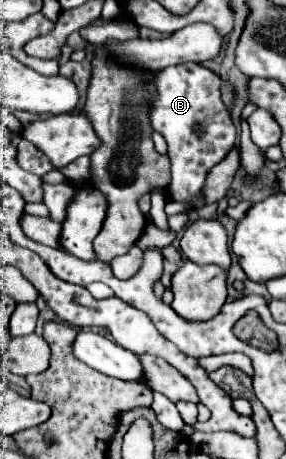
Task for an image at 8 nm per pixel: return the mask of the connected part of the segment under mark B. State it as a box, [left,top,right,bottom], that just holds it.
[150,64,236,210]

